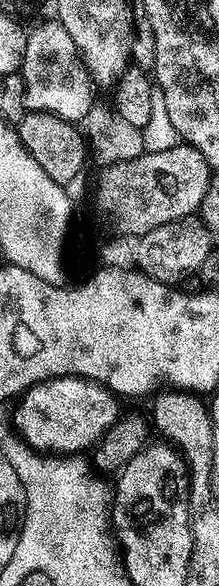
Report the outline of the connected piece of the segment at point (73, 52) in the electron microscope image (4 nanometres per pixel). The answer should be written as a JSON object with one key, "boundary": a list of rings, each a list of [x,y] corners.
{"boundary":[[[59,19],[51,20],[28,29],[26,55],[19,72],[24,78],[24,107],[33,113],[53,113],[78,123],[94,104],[94,82],[74,39],[70,39],[70,31],[62,27]]]}

